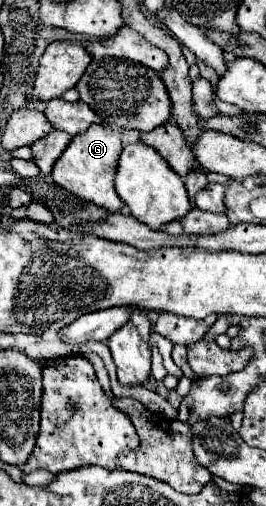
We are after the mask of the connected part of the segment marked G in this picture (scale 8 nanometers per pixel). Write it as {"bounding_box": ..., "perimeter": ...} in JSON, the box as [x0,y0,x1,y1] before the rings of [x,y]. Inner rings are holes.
{"bounding_box":[52,125,124,211],"perimeter":[[[90,125],[84,133],[78,133],[68,143],[68,149],[60,155],[60,161],[56,161],[52,169],[52,179],[70,191],[72,195],[96,203],[100,207],[106,207],[108,211],[120,211],[124,203],[120,201],[114,179],[116,179],[116,165],[122,153],[122,131],[108,127],[108,125]]]}

